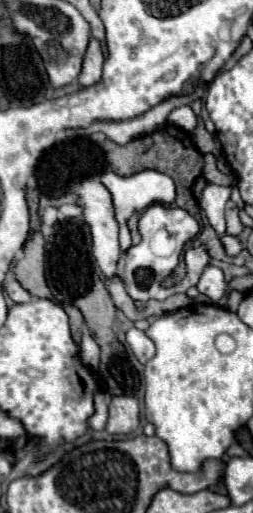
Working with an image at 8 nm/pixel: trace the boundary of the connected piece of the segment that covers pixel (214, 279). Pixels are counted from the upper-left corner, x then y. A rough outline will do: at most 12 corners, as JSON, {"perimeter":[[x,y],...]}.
{"perimeter":[[219,267],[203,271],[197,289],[213,303],[223,299],[227,283]]}

